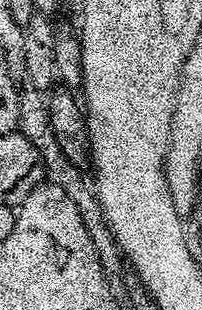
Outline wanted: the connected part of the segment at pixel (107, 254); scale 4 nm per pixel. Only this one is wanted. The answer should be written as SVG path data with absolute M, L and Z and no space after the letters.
M25 90L20 93L21 103L24 107L21 110L19 130L27 138L27 142L31 142L31 146L35 146L35 150L39 150L48 179L52 183L58 184L63 190L63 194L67 194L67 198L71 198L71 202L75 202L75 206L79 210L79 218L83 218L83 226L87 226L87 234L95 246L95 254L99 254L99 266L103 266L107 282L111 288L117 288L117 292L121 292L121 284L117 284L117 258L121 255L121 250L113 241L113 235L101 210L101 203L98 202L90 181L88 184L81 177L82 169L67 162L67 154L63 154L63 150L59 150L59 142L55 142L55 134L51 130L48 107L43 106L42 101L41 104L37 101L38 93L36 91L30 91L26 92Z

